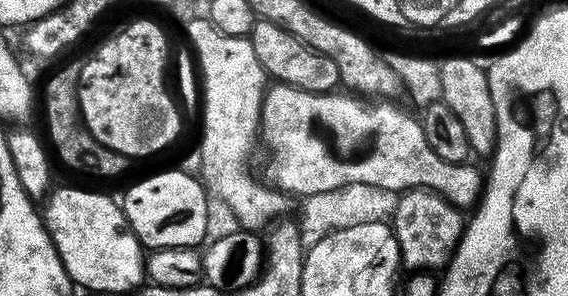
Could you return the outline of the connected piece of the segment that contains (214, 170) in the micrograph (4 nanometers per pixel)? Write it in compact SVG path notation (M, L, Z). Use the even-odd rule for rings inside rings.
M208 18L192 24L192 36L197 40L200 56L203 57L204 73L208 76L208 136L204 136L204 165L198 168L199 179L215 199L217 196L244 223L241 225L256 226L252 224L260 224L278 215L286 200L285 193L277 192L259 179L256 181L248 173L248 159L252 156L252 147L255 144L257 147L260 131L260 106L266 91L264 67L262 62L258 62L258 54L254 54L254 46L247 35L231 36L220 32Z

